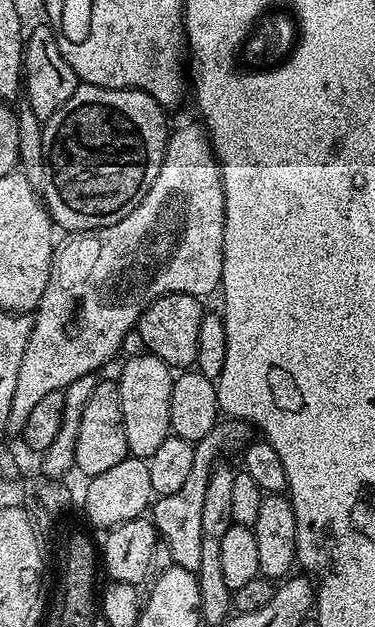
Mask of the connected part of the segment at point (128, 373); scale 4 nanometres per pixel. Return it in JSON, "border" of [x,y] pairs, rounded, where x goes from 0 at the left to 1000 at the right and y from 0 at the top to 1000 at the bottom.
{"border":[[[397,565],[344,569],[333,576],[325,595],[309,601],[315,614],[315,633],[320,635],[320,654],[331,667],[331,699],[341,705],[341,722],[352,727],[395,730],[416,724],[416,716],[437,707],[453,687],[453,643],[459,641],[459,616],[467,595],[427,571]]]}

